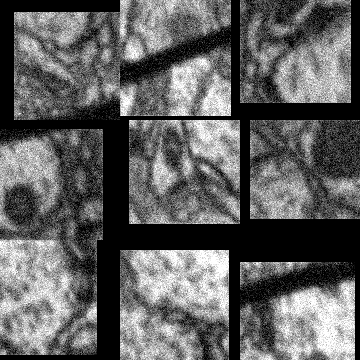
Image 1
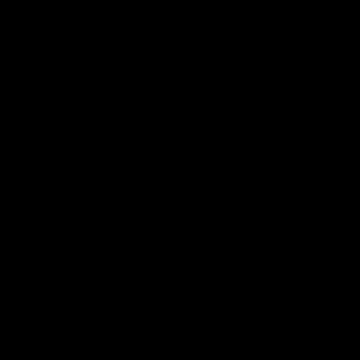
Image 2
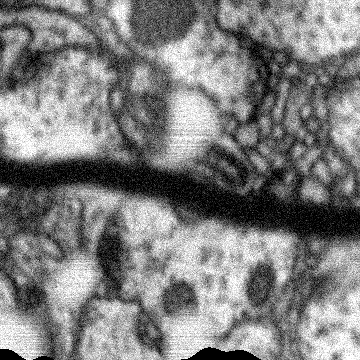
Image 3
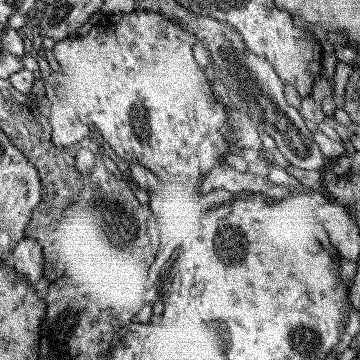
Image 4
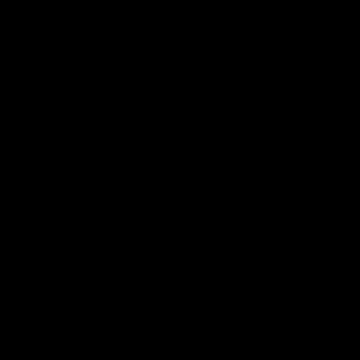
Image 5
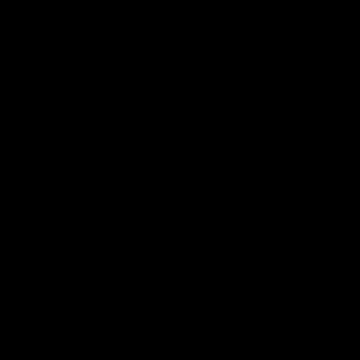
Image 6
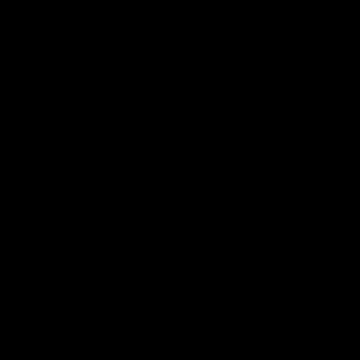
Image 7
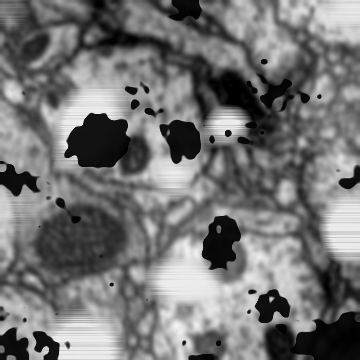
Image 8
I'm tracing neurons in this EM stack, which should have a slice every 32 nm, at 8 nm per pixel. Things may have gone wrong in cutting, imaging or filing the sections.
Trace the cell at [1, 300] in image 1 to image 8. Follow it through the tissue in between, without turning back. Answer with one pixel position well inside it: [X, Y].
[140, 131]

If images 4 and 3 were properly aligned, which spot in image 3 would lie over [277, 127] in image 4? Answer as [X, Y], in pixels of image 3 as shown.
[208, 160]

